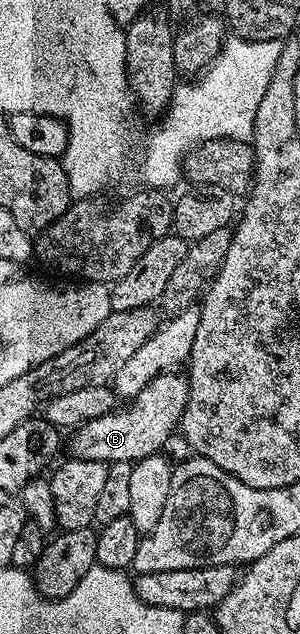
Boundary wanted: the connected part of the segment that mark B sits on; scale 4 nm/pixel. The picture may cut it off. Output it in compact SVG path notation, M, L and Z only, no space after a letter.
M177 370L159 374L147 382L143 390L139 390L132 402L126 404L129 404L126 408L118 407L99 418L91 418L87 423L77 425L70 435L74 436L67 440L68 455L74 460L90 460L107 465L115 462L133 464L148 456L158 455L164 449L161 447L172 438L173 432L175 436L181 415L189 407L189 377Z

